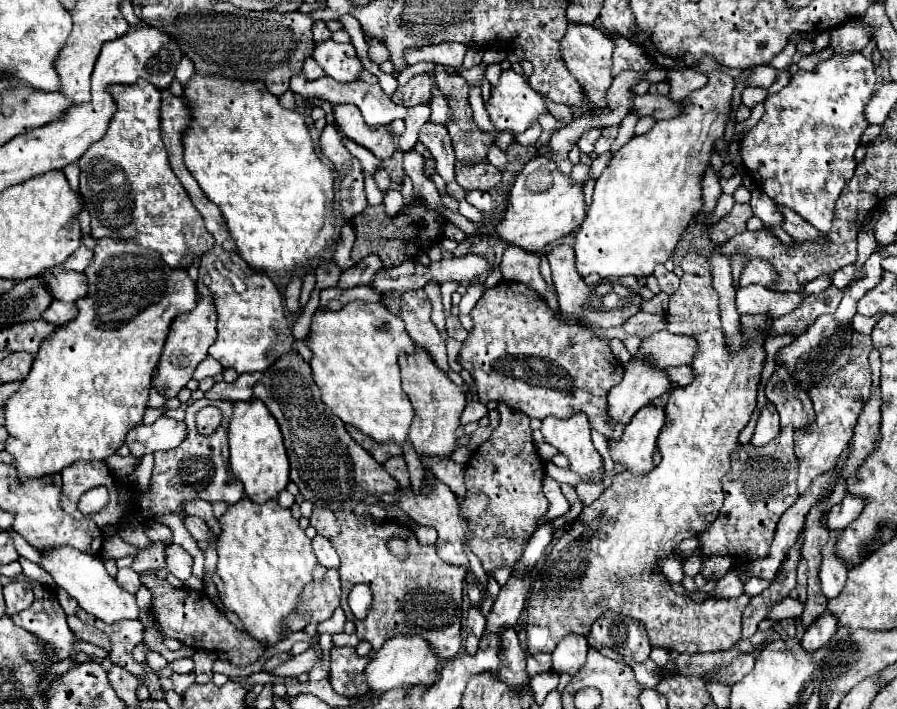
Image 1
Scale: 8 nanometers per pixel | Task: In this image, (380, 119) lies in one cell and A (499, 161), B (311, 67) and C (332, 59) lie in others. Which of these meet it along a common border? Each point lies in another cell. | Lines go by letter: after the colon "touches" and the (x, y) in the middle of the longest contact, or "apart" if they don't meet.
A: apart
B: touches (309, 78)
C: touches (339, 81)

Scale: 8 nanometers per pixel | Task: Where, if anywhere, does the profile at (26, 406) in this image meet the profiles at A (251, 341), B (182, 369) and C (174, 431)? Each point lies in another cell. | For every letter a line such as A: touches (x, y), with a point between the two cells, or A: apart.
A: touches (196, 288)
B: touches (169, 330)
C: touches (128, 431)

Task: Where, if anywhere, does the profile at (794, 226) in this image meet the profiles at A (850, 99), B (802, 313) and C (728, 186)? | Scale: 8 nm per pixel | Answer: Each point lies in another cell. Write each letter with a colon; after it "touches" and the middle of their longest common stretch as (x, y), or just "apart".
A: touches (801, 217)
B: apart
C: apart

